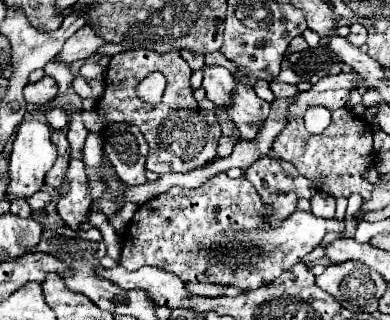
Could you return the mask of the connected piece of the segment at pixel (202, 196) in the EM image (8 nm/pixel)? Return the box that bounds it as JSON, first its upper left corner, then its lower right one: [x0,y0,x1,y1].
[118,172,346,292]

